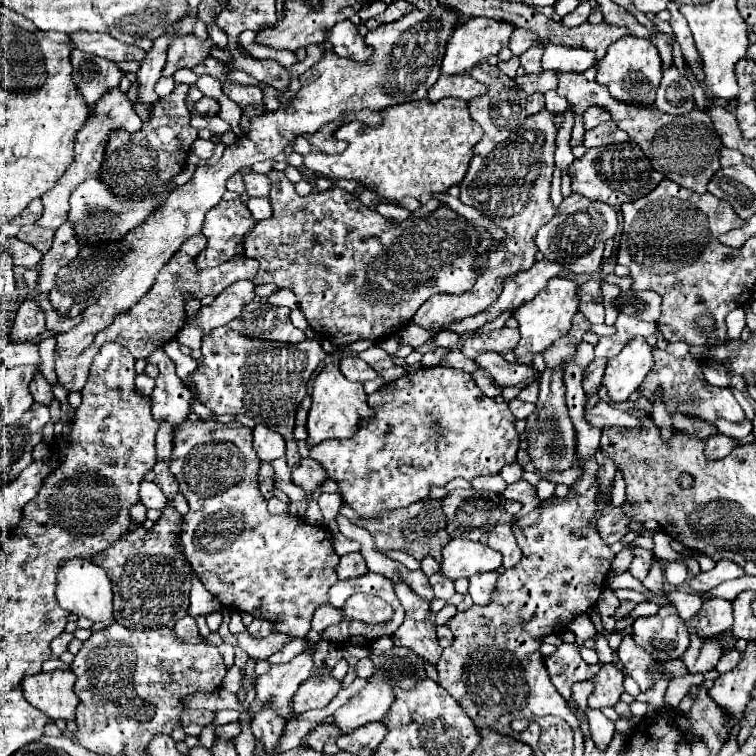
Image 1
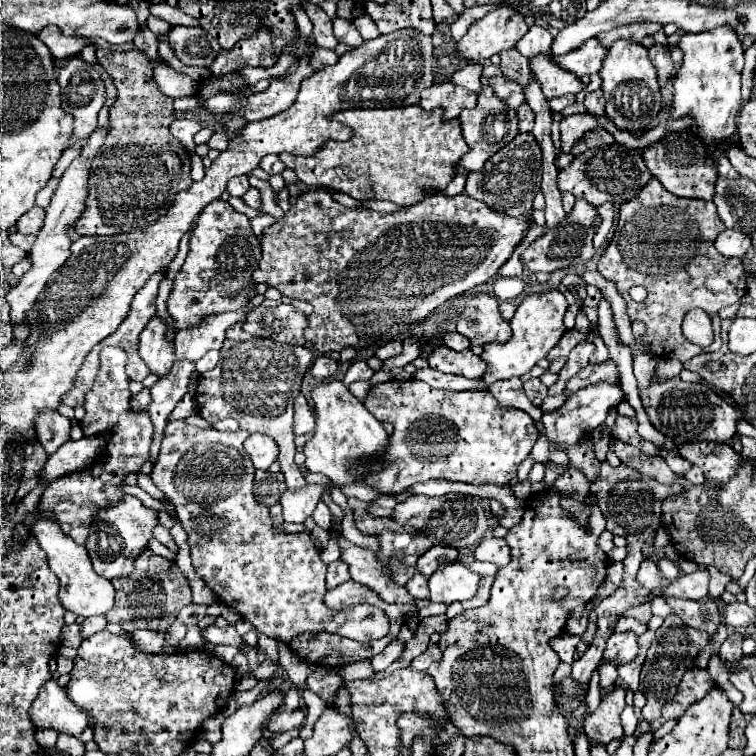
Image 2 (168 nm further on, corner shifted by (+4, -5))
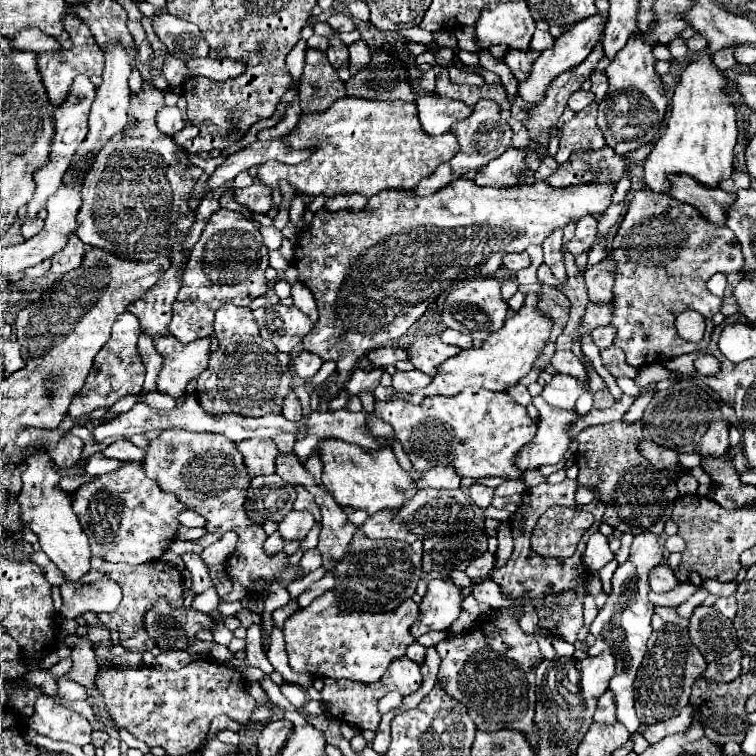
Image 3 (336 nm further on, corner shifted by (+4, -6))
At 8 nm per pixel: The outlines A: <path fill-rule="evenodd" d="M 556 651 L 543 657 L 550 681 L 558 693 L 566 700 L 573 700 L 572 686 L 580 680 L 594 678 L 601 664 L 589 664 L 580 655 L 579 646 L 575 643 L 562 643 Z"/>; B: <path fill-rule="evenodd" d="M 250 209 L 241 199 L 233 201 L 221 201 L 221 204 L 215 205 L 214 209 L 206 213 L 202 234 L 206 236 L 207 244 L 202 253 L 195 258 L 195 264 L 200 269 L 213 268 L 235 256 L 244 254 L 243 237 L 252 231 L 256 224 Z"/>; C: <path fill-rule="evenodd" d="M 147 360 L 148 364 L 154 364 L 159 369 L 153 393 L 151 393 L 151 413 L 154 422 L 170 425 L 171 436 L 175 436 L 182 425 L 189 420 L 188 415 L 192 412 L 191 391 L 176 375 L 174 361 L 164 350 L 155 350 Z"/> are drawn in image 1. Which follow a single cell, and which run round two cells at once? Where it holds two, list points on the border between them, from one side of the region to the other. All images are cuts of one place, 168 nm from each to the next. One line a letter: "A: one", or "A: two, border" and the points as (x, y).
A: one
B: one
C: one

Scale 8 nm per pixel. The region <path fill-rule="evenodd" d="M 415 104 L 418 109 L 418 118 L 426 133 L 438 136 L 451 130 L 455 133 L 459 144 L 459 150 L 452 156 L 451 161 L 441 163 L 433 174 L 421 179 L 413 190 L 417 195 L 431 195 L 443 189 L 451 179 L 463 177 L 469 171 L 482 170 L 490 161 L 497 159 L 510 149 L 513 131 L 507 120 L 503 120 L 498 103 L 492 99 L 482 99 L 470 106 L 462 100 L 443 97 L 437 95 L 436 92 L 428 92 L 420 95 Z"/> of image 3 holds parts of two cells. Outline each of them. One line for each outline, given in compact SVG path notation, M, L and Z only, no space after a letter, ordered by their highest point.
M436 92L423 93L415 104L422 127L434 136L451 130L453 123L466 119L473 110L473 106L466 105L462 100L443 97Z
M482 99L473 105L472 114L466 119L453 123L451 128L457 137L459 150L452 156L451 161L446 161L438 166L433 174L423 177L413 190L420 196L431 195L443 189L451 179L463 177L469 171L479 171L486 167L490 161L497 159L502 153L510 149L513 131L507 120L503 120L498 103L492 99Z

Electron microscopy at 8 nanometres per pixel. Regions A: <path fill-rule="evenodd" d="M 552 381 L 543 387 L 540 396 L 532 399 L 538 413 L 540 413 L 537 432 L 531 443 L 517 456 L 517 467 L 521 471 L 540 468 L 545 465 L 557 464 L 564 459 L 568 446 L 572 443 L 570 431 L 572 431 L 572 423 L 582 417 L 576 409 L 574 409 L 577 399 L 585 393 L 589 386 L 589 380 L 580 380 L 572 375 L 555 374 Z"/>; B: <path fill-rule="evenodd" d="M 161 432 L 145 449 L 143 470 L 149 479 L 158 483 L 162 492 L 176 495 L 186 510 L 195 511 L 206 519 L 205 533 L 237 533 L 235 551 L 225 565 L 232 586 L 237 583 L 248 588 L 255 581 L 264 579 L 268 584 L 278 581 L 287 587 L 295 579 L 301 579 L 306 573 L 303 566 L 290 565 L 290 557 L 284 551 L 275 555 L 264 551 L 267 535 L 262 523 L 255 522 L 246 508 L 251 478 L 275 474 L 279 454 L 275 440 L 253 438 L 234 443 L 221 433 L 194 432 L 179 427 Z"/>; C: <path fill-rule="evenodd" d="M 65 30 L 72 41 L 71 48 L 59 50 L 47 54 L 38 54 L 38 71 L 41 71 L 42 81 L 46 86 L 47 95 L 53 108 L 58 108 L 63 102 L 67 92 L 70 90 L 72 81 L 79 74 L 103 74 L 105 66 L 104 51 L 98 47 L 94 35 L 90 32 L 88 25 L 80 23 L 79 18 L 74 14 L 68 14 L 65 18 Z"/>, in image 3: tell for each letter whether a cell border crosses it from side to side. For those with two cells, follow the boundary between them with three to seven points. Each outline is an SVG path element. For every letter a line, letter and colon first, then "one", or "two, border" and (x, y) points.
A: two, border (540, 396), (552, 406), (573, 408)
B: two, border (237, 443), (236, 446), (243, 456), (243, 462), (250, 478)
C: one

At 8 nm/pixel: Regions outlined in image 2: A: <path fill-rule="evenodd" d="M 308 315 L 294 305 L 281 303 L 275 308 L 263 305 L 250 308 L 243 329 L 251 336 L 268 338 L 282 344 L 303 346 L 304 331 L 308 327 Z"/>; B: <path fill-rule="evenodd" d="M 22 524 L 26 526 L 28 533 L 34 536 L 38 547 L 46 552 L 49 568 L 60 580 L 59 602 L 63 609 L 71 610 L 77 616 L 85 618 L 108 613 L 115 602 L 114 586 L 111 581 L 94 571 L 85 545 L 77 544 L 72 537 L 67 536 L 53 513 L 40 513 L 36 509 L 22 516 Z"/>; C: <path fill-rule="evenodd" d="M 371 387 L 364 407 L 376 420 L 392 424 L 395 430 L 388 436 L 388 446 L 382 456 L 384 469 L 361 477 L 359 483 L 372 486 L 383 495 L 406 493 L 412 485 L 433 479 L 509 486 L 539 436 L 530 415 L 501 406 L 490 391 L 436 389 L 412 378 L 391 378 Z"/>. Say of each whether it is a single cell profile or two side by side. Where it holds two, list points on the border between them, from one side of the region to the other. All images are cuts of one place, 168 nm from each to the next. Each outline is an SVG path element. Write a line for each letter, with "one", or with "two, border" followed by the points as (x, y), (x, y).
A: one
B: one
C: one

